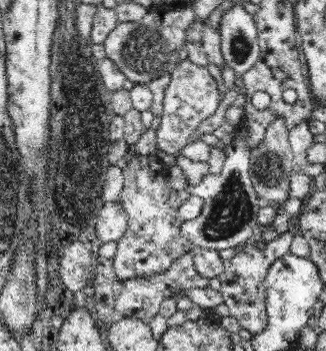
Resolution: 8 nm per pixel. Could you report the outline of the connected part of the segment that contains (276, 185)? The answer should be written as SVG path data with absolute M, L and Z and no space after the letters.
M278 116L270 123L266 128L264 139L254 149L251 149L249 161L249 175L258 197L264 203L272 204L277 213L283 213L284 203L289 199L289 178L296 170L293 149L289 142L289 129L284 118Z

